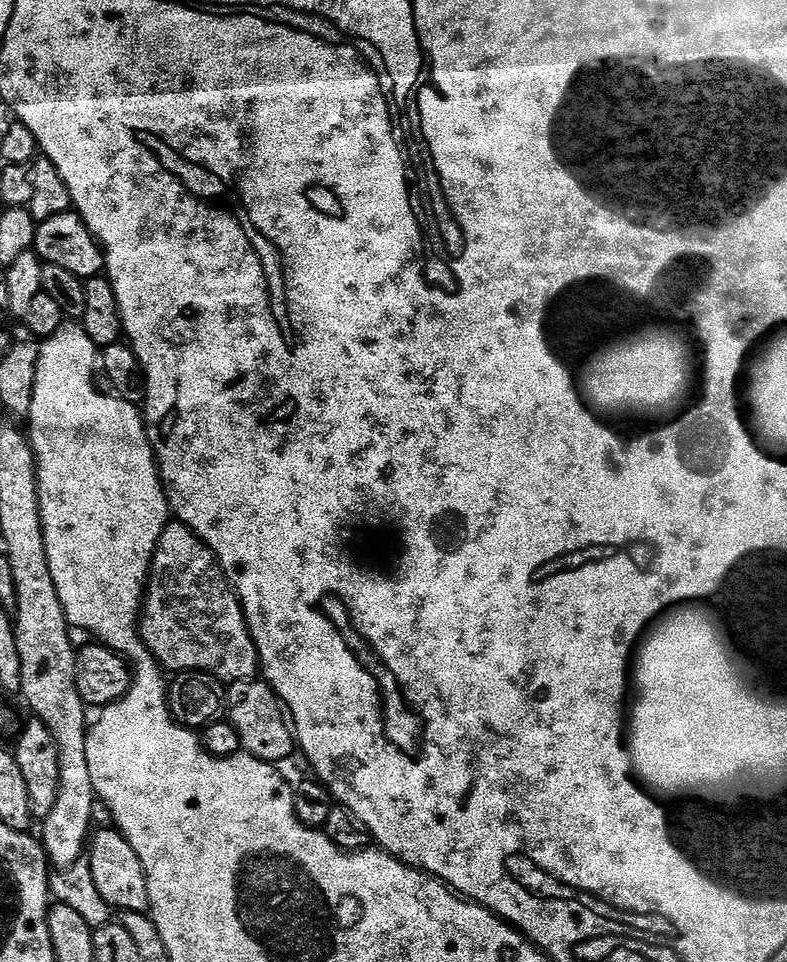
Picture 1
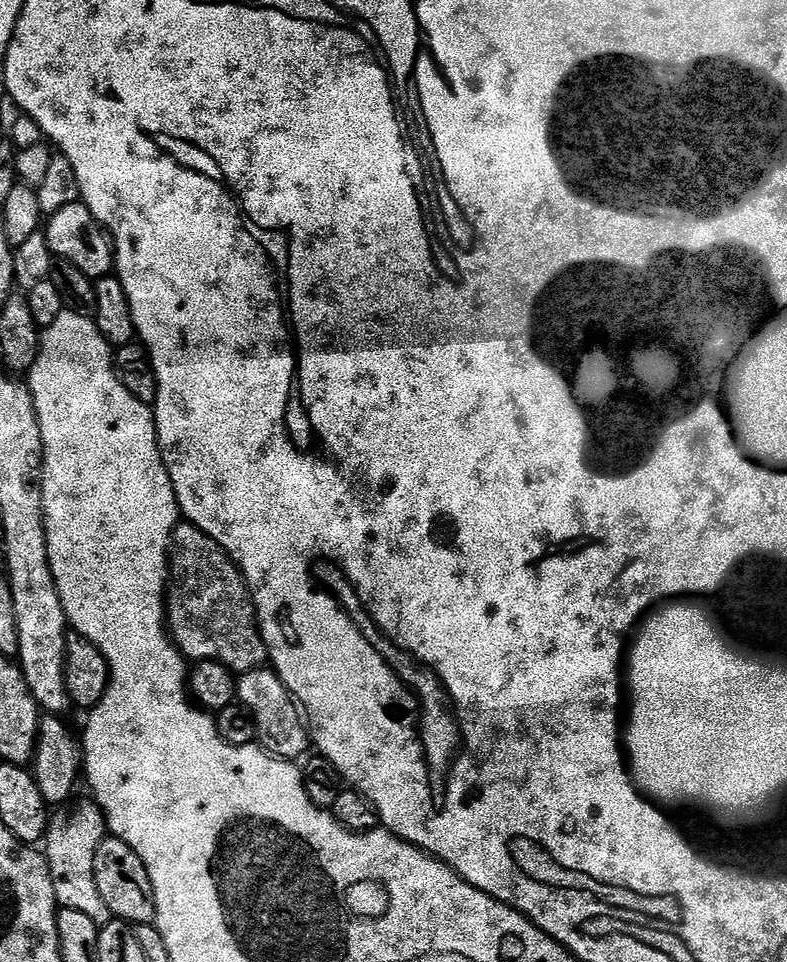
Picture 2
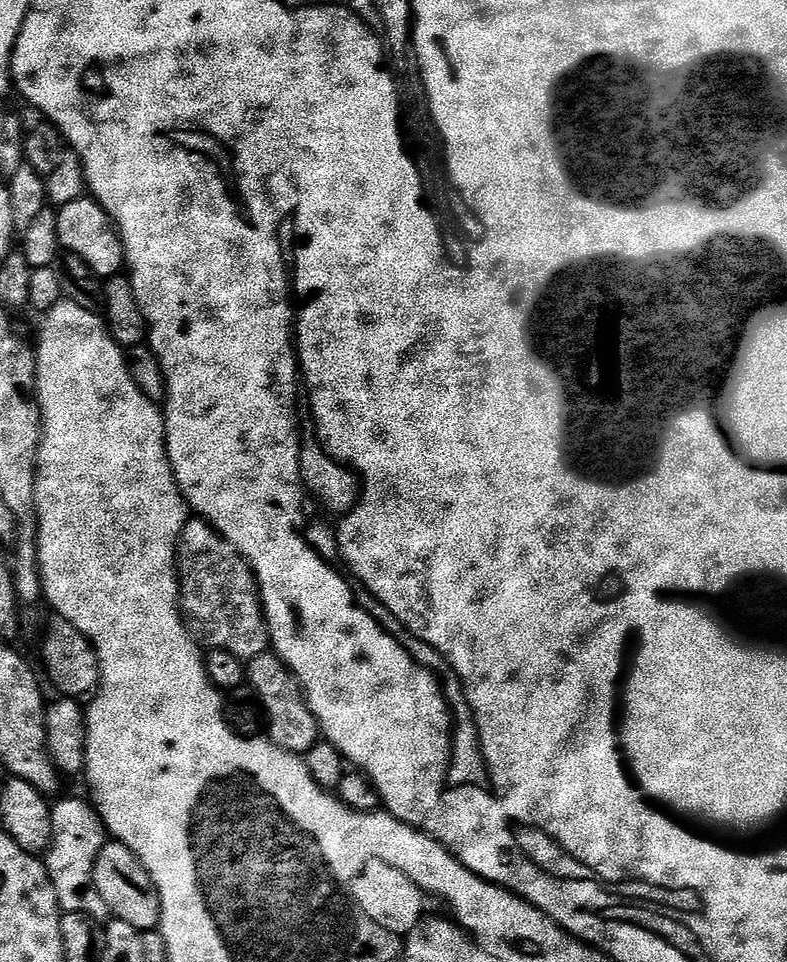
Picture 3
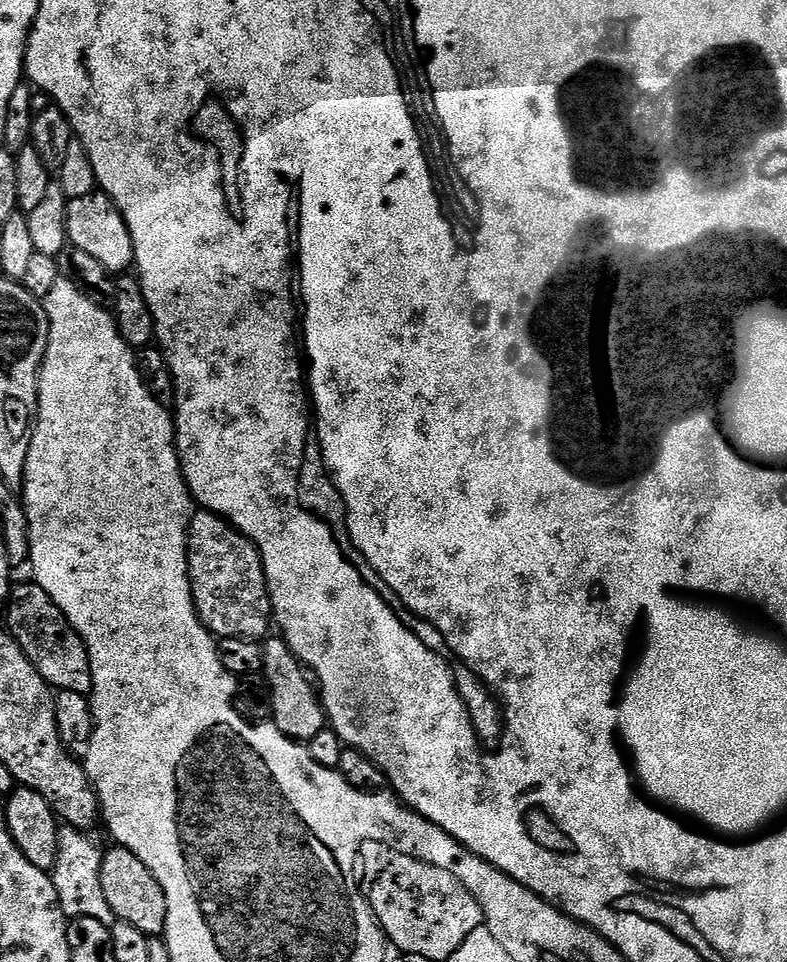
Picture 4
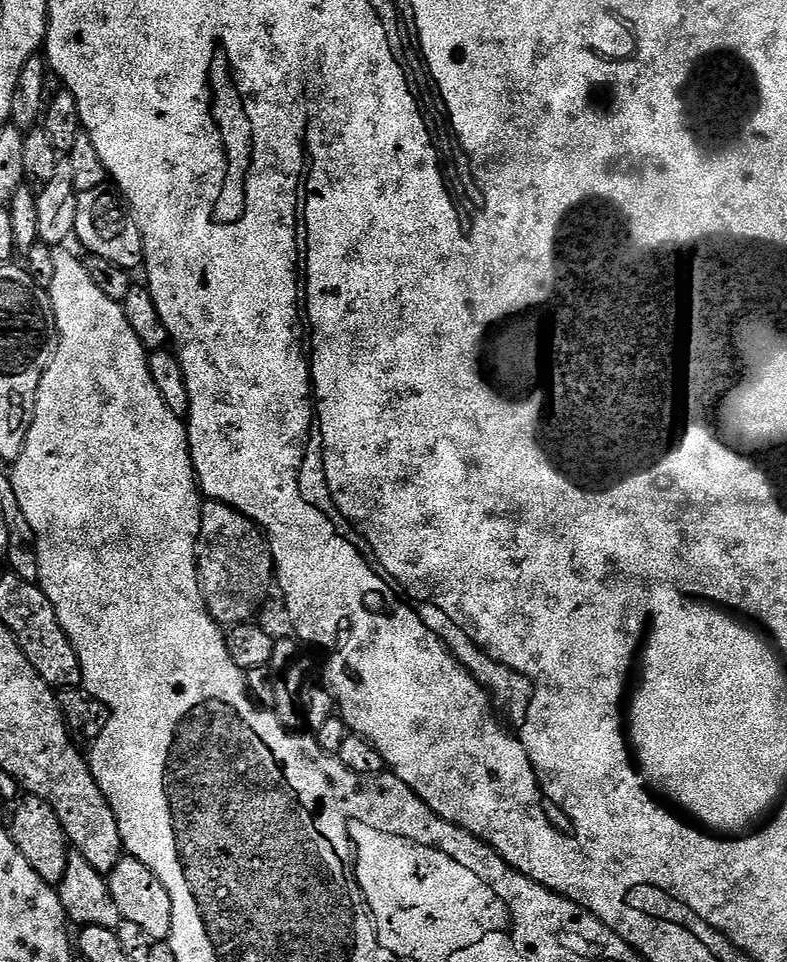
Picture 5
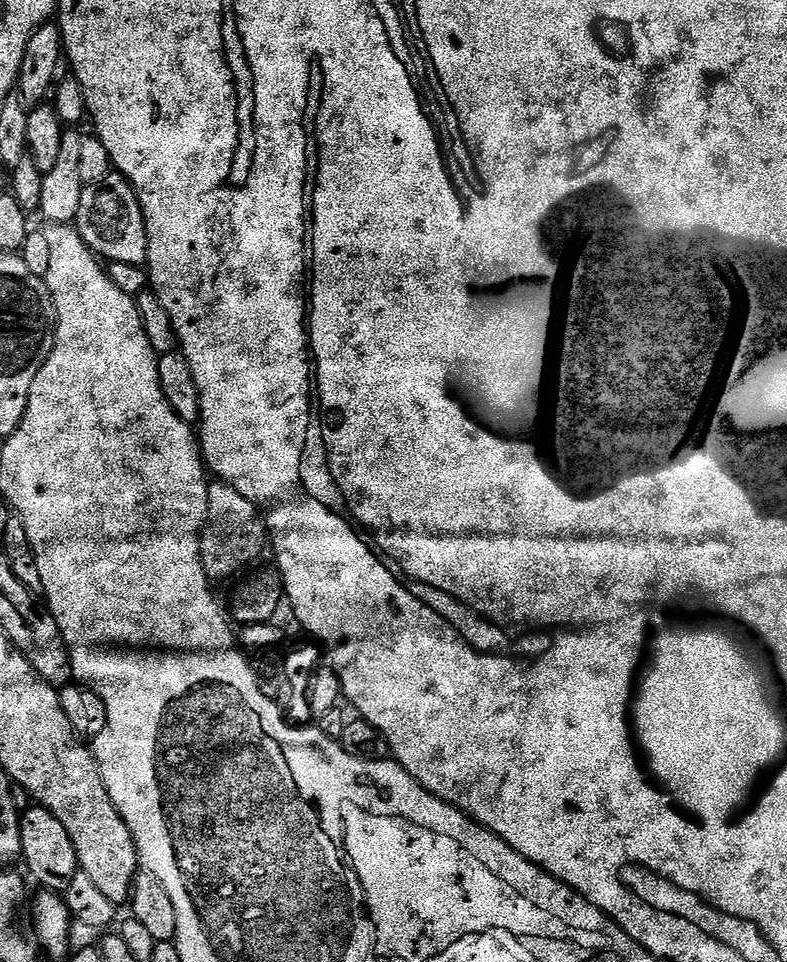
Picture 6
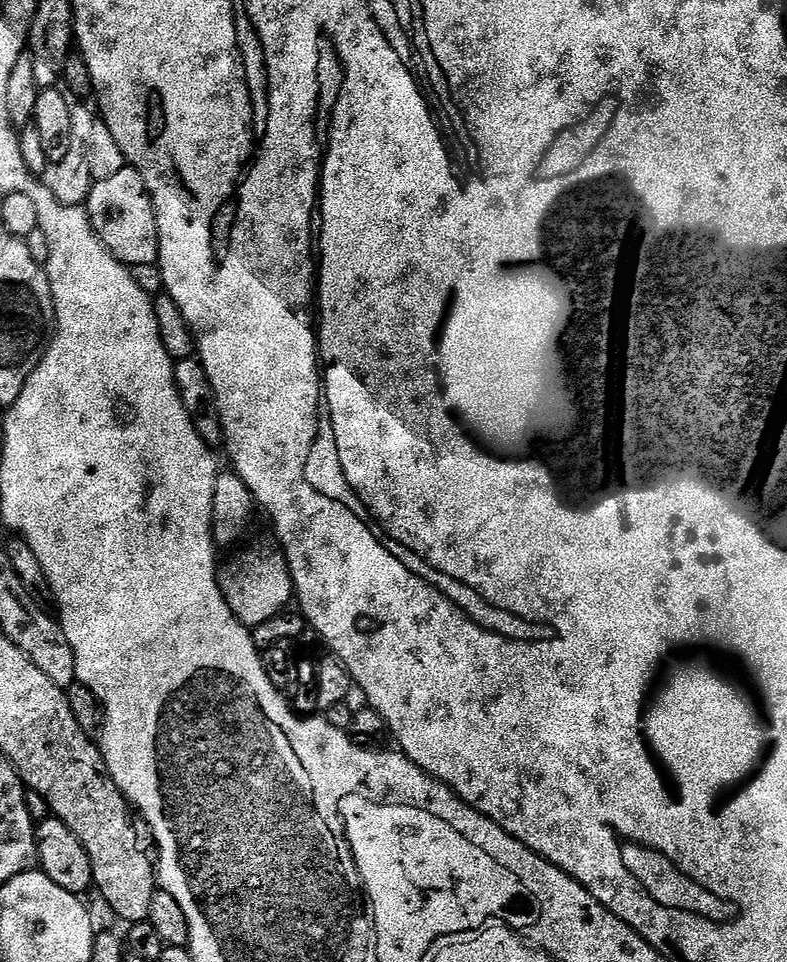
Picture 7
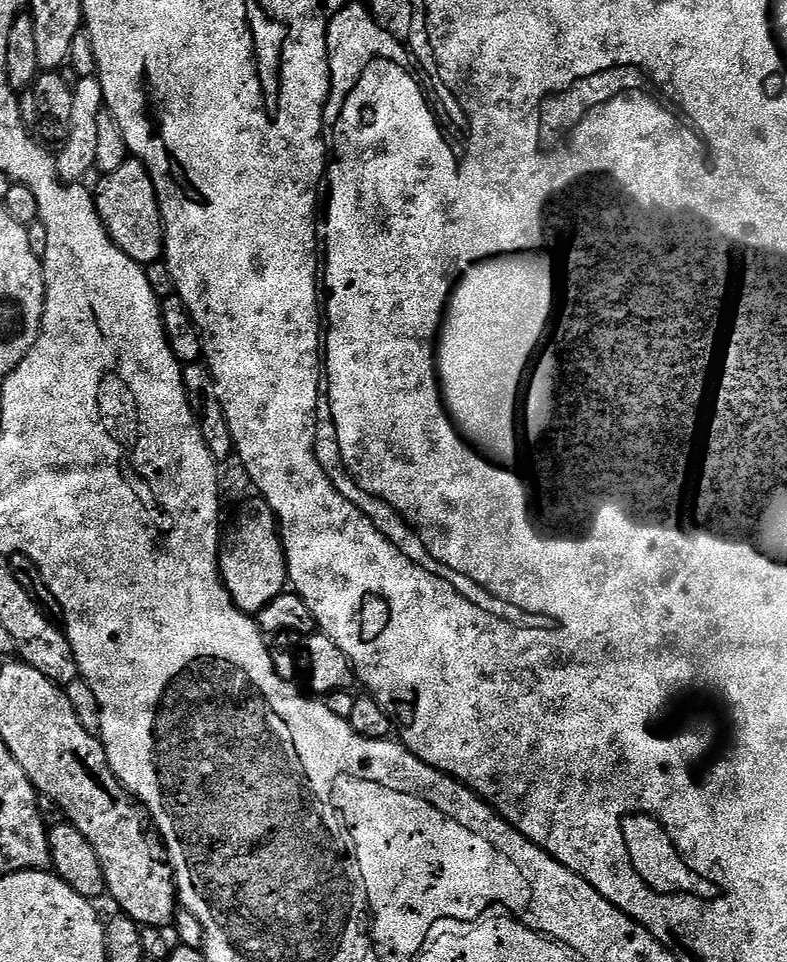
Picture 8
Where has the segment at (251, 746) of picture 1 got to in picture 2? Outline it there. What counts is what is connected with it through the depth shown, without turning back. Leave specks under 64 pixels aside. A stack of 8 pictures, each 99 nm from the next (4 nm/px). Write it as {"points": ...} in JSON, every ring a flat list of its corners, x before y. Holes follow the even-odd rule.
{"points":[[261,666,249,672,239,673,236,682,236,700,239,707,248,713,256,727,256,740,265,752,279,760,299,761,299,756,310,752,310,732,302,719,301,709,277,678,276,673]]}

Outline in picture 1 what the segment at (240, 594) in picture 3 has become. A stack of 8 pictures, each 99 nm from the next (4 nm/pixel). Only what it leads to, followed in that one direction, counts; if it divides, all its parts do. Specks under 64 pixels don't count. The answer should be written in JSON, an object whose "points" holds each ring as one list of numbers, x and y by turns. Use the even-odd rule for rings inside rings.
{"points":[[168,523,158,538,158,546,152,555,152,569,148,572,146,599,142,604,138,629,140,640,148,647,149,654,169,673,208,672,225,685,250,680,257,675,260,659,248,633,240,600,232,585,224,579,216,563,216,555,182,523]]}

